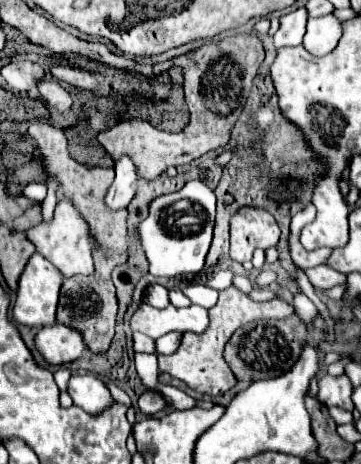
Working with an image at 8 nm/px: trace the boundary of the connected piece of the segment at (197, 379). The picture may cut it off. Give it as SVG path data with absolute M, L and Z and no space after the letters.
M228 287L228 289L220 291L218 303L208 313L210 313L208 329L204 333L186 331L182 335L182 343L180 343L178 351L172 353L172 355L158 355L158 365L160 365L160 371L170 373L172 377L184 381L190 389L216 397L216 395L224 395L226 391L230 391L238 381L236 375L232 373L232 369L222 359L222 351L224 351L224 345L228 343L230 335L242 323L248 323L248 321L254 321L254 319L284 319L284 317L290 317L294 313L294 307L290 307L290 303L286 303L282 299L258 303L258 301L248 299L248 295L236 291L234 287Z

